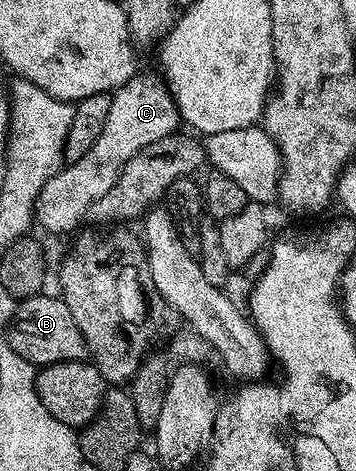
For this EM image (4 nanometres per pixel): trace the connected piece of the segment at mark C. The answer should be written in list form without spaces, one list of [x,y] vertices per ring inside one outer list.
[[[133,77],[129,83],[111,92],[110,114],[98,141],[94,141],[94,145],[90,145],[88,152],[78,157],[78,161],[61,166],[59,173],[42,185],[42,193],[38,193],[34,208],[35,222],[42,230],[52,235],[75,232],[83,217],[85,219],[89,214],[92,203],[118,181],[126,161],[146,149],[146,145],[173,134],[179,128],[176,126],[181,126],[180,113],[167,86],[161,80],[159,83],[156,79],[140,78]]]

